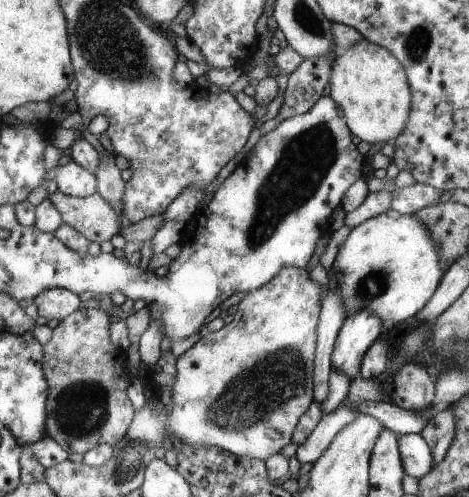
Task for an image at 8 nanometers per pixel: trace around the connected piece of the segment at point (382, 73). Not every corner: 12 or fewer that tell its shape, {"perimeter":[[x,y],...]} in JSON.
{"perimeter":[[366,38],[335,56],[330,97],[353,136],[399,139],[406,70]]}

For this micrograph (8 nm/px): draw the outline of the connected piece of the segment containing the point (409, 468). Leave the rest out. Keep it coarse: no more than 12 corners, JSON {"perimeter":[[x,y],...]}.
{"perimeter":[[420,433],[399,436],[403,468],[423,479],[435,456]]}

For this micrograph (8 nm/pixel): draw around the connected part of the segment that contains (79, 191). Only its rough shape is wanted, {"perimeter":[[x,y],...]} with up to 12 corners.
{"perimeter":[[72,160],[56,174],[59,191],[74,197],[99,192],[99,178]]}

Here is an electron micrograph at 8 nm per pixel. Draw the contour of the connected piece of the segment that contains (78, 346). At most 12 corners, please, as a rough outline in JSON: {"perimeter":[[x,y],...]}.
{"perimeter":[[68,288],[33,300],[48,435],[69,453],[120,444],[134,419],[112,315]]}

